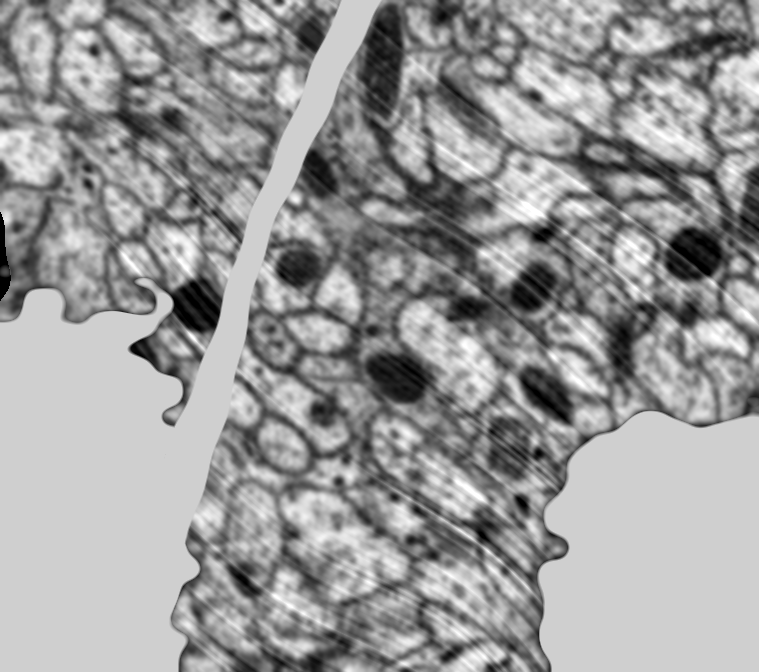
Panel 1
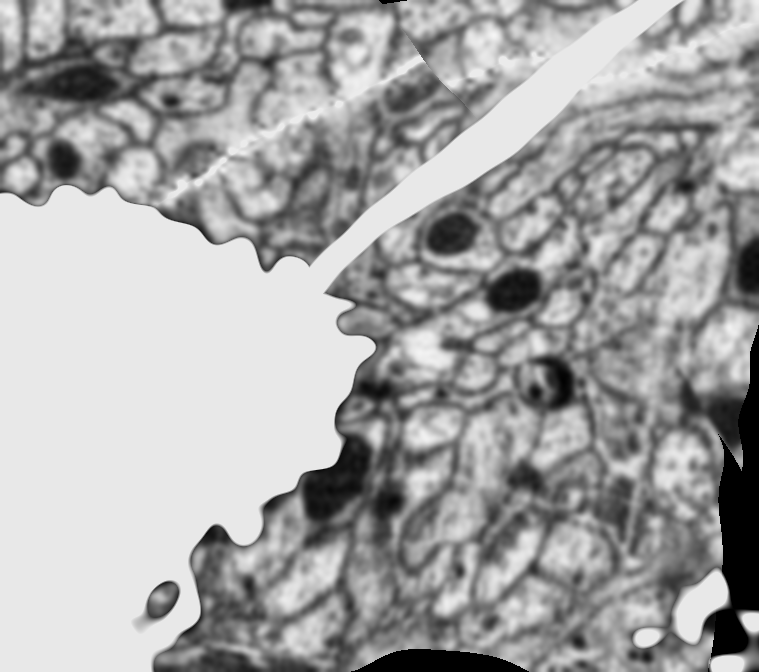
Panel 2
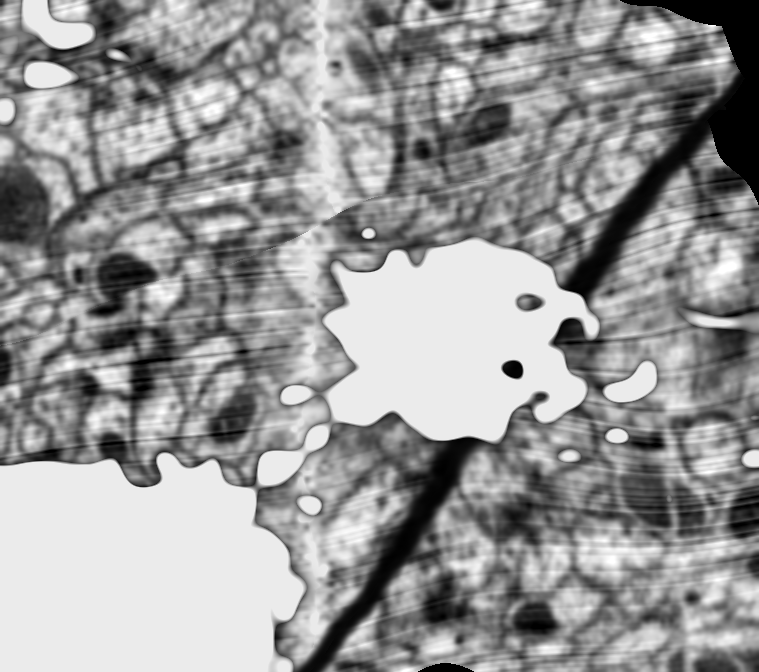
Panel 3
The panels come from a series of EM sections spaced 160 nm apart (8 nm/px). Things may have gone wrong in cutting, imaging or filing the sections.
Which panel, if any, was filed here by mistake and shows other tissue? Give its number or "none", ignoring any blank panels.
none

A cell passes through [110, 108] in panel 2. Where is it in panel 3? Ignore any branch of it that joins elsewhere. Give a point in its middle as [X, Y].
[205, 229]

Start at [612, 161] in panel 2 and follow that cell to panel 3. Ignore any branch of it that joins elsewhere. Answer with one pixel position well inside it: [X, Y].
[619, 168]

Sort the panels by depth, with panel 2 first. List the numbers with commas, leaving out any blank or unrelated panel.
2, 3, 1

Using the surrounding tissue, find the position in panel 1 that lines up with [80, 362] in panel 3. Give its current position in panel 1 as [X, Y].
[723, 336]

